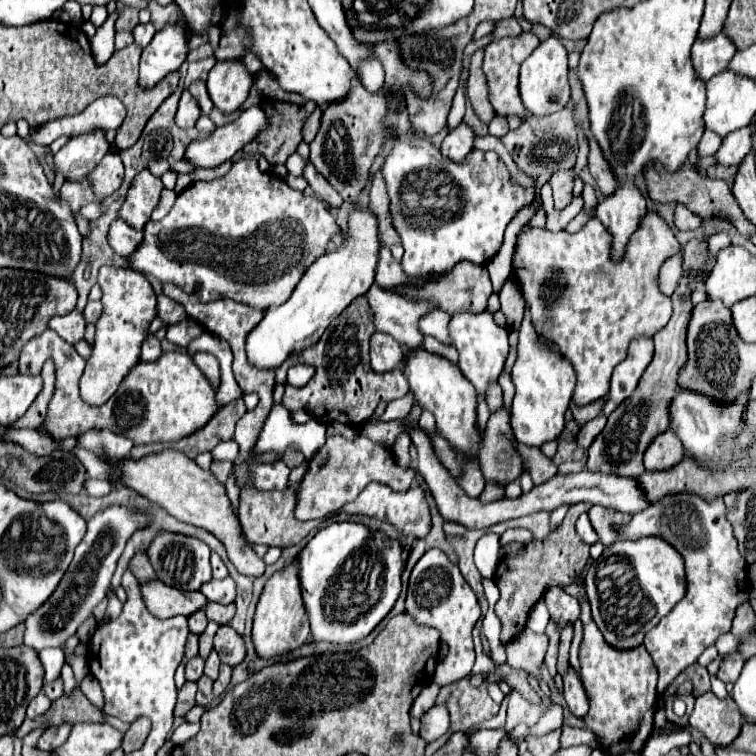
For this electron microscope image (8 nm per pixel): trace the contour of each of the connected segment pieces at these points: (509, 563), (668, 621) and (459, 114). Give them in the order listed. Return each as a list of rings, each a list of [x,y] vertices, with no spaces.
[[[589,502],[570,505],[561,525],[550,532],[544,540],[534,538],[524,546],[524,550],[518,556],[500,558],[494,574],[494,582],[500,588],[500,600],[496,602],[496,614],[502,622],[500,642],[509,642],[526,627],[528,612],[542,598],[546,588],[568,586],[576,580],[576,574],[582,574],[590,558],[590,546],[582,542],[576,534],[575,524],[580,514],[588,512],[591,505]]]
[[[694,494],[664,496],[644,512],[638,512],[630,520],[630,524],[622,526],[618,538],[632,540],[642,536],[664,538],[666,542],[676,546],[686,562],[686,596],[644,638],[644,646],[650,652],[660,674],[658,692],[664,694],[668,684],[686,666],[696,662],[698,656],[708,646],[712,646],[720,634],[730,632],[736,608],[746,602],[750,594],[748,564],[738,552],[738,542],[732,524],[726,518],[722,498],[708,502],[704,498],[696,498]]]
[[[464,67],[463,72],[461,74],[460,83],[456,94],[453,98],[451,109],[447,118],[448,129],[454,130],[458,124],[462,121],[464,114],[465,114],[465,83],[468,79],[469,72],[468,68]]]

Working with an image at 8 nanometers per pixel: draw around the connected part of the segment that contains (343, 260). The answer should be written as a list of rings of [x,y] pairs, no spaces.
[[[356,210],[356,212],[352,212],[350,214],[350,220],[348,220],[348,232],[346,232],[346,236],[348,238],[346,238],[346,242],[344,242],[342,248],[320,256],[304,272],[304,278],[298,282],[298,286],[292,292],[292,296],[284,304],[268,308],[266,314],[264,314],[264,318],[262,318],[262,322],[252,332],[248,332],[248,336],[246,336],[246,356],[248,356],[248,364],[250,366],[254,366],[258,370],[276,370],[292,354],[300,354],[308,346],[314,346],[320,340],[320,336],[324,334],[324,330],[330,326],[330,322],[356,296],[366,294],[368,288],[374,284],[374,272],[376,272],[376,260],[378,260],[378,248],[380,248],[376,218],[368,210]]]

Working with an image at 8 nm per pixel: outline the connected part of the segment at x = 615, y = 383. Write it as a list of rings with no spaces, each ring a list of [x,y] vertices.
[[[640,336],[636,340],[630,342],[628,348],[628,356],[624,362],[620,362],[612,374],[612,386],[610,386],[610,398],[604,404],[604,414],[608,416],[614,408],[620,406],[620,402],[624,402],[636,388],[642,372],[646,370],[648,362],[652,360],[652,352],[654,352],[654,344],[652,338]]]

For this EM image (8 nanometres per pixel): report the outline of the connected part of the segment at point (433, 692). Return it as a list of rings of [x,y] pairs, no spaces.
[[[438,684],[426,686],[426,688],[420,692],[420,696],[414,700],[412,710],[410,710],[410,716],[412,716],[412,718],[422,718],[422,716],[434,706],[434,700],[436,700],[436,696],[438,696],[438,690],[440,690]]]

